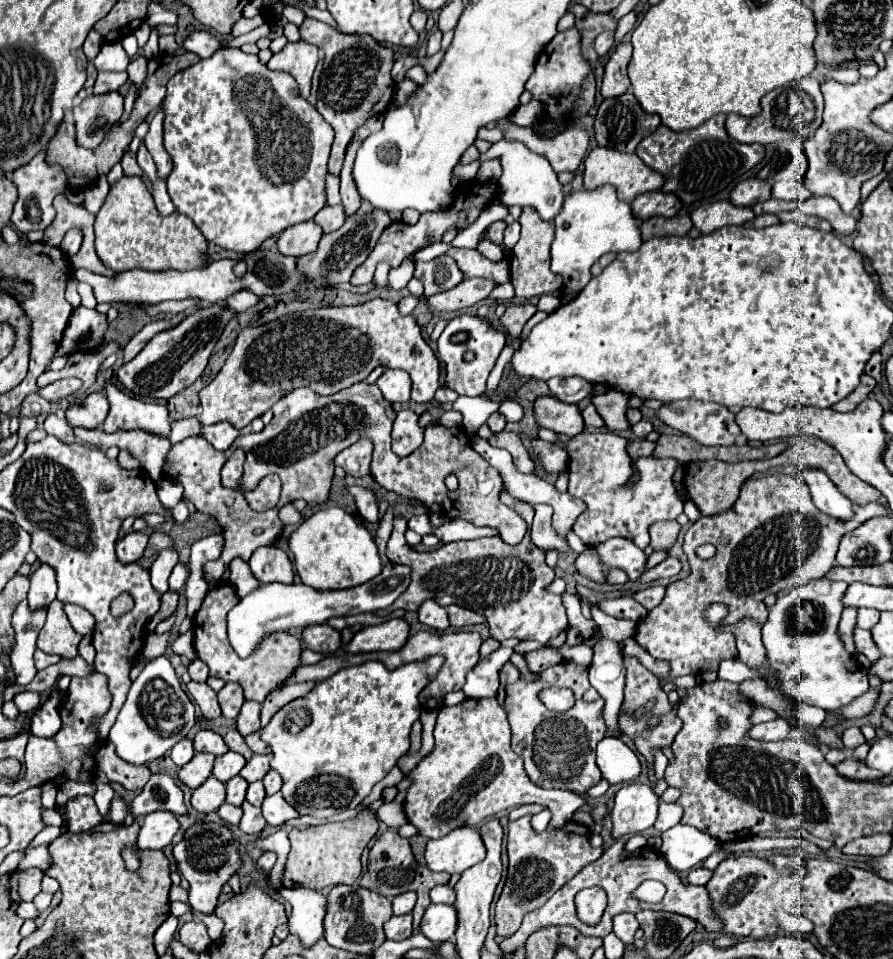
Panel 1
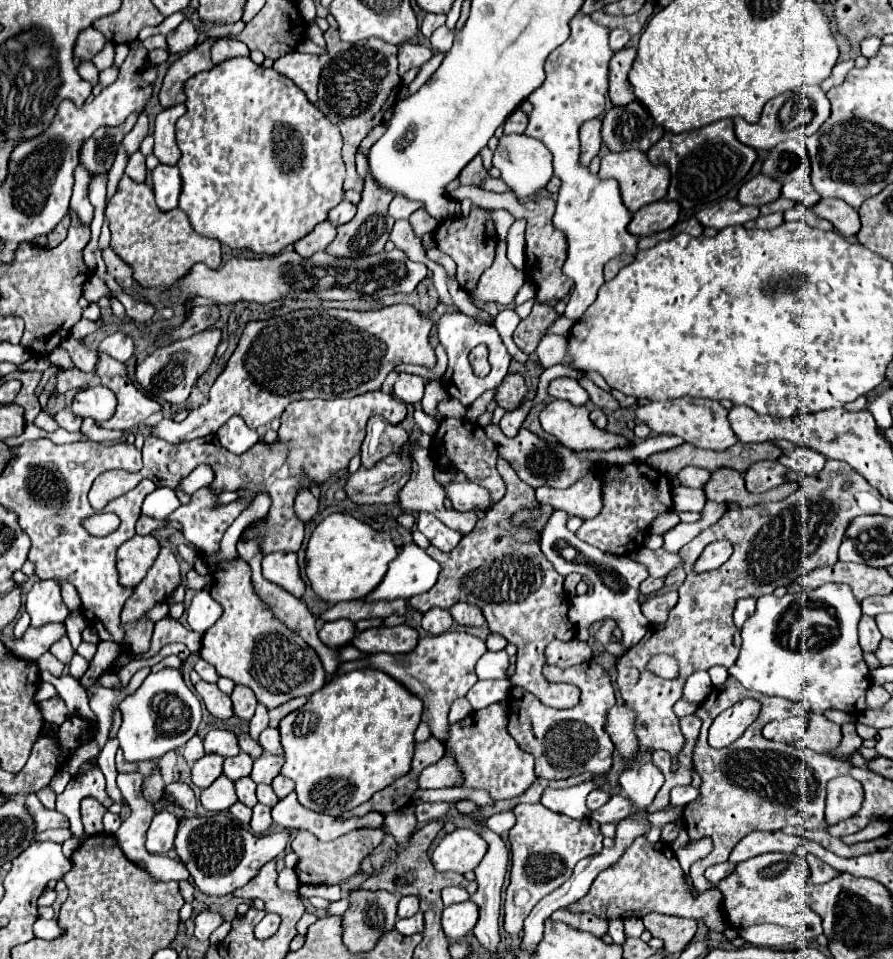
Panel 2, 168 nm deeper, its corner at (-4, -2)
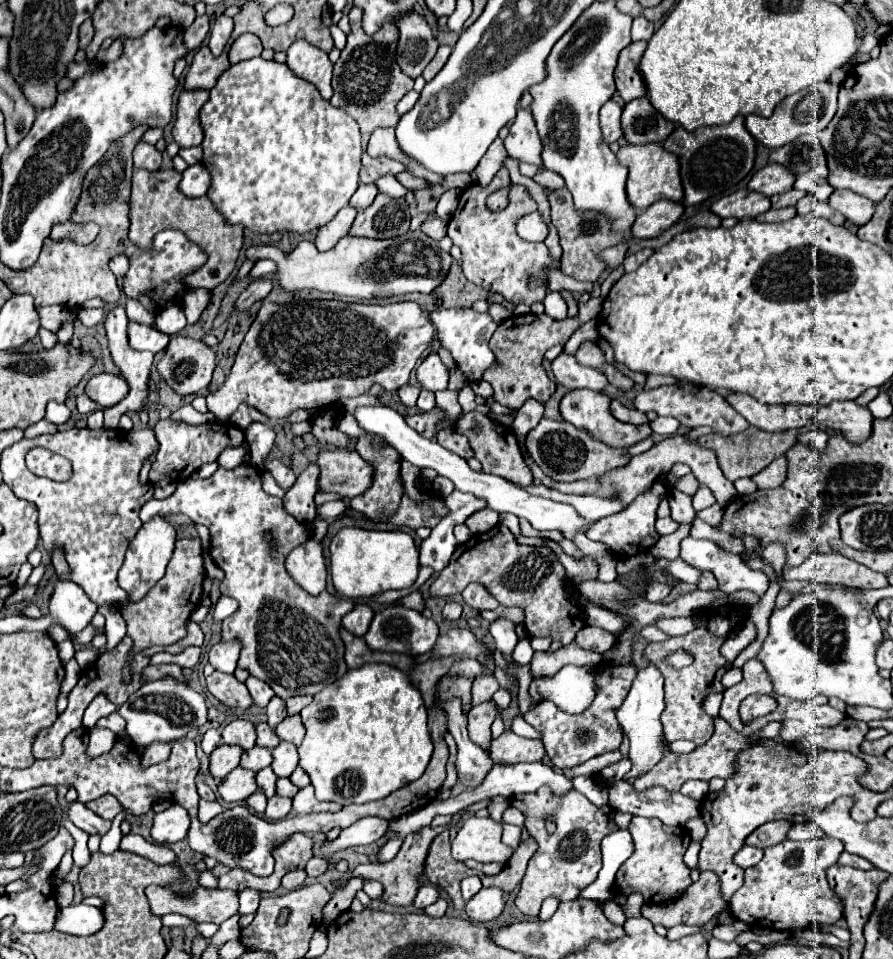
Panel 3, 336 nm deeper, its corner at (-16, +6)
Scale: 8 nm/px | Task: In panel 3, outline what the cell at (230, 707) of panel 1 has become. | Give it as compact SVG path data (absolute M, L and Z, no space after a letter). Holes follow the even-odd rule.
M250 676L250 678L246 680L246 688L248 688L254 704L260 706L260 708L266 708L268 702L270 702L270 698L274 696L274 690L272 690L266 682L262 682L262 680L254 678L254 676Z

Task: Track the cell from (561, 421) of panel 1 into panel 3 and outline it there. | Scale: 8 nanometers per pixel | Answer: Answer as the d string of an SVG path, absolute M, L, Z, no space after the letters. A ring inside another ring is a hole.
M570 390L568 394L564 394L564 398L560 400L560 414L566 422L570 422L572 426L586 430L594 440L600 440L604 444L608 444L610 448L628 448L632 444L638 444L640 440L646 440L652 430L648 424L642 426L632 426L632 424L624 424L620 420L616 420L610 414L610 398L602 392L592 392L592 390Z

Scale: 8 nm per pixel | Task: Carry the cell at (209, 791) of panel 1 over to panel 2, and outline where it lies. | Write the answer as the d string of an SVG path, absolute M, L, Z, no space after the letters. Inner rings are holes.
M224 774L218 776L218 780L212 786L202 790L200 802L202 802L202 806L206 810L214 810L214 812L228 810L234 802L238 802L238 796L236 796L236 790L234 790L234 782L230 778L226 778Z

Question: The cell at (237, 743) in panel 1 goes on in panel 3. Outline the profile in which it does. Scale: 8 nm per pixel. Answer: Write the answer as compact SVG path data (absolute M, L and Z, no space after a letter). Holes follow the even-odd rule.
M258 724L256 734L258 734L258 740L256 740L258 746L264 746L264 748L272 750L272 748L276 748L280 744L280 738L274 734L274 730L268 724Z

